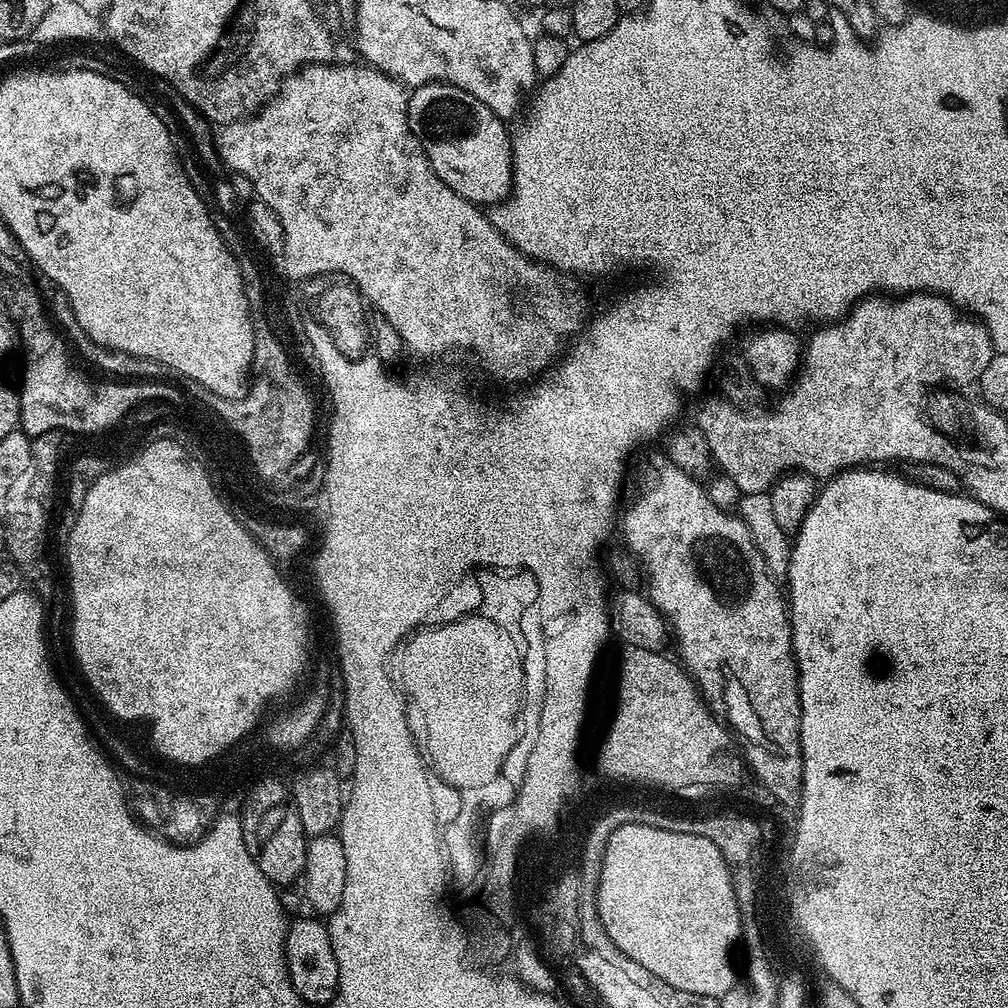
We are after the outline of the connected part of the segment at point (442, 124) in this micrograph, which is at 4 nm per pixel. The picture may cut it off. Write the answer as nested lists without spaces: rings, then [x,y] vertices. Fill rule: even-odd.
[[[424,84],[413,88],[408,98],[408,121],[410,130],[420,139],[434,174],[438,174],[454,194],[477,206],[495,206],[512,195],[512,136],[504,129],[507,128],[505,121],[496,116],[490,106],[478,102],[474,94],[466,94],[466,90],[453,84]]]

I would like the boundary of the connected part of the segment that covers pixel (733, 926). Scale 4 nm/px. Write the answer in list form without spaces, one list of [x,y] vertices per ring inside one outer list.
[[[649,824],[618,826],[618,830],[614,830],[614,834],[610,834],[610,842],[606,842],[606,854],[602,858],[600,881],[596,891],[596,905],[602,926],[606,930],[606,934],[610,934],[610,942],[614,942],[614,946],[618,946],[618,950],[622,950],[622,954],[626,954],[630,958],[634,958],[634,962],[646,966],[646,970],[650,970],[650,974],[662,978],[662,982],[683,992],[688,992],[693,998],[700,998],[700,996],[721,998],[738,983],[736,964],[732,961],[732,951],[738,948],[742,940],[741,912],[736,901],[735,886],[732,885],[732,875],[727,862],[723,860],[718,846],[714,846],[714,842],[710,842],[710,838],[698,834],[682,834],[674,830],[662,830],[658,826],[650,826]]]

